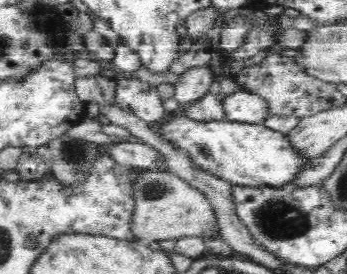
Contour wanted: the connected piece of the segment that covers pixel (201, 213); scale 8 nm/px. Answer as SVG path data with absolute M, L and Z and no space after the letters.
M150 171L138 181L134 193L137 194L137 209L133 216L133 232L142 243L188 237L209 240L210 234L214 240L221 238L218 217L208 195L180 176L170 171Z

